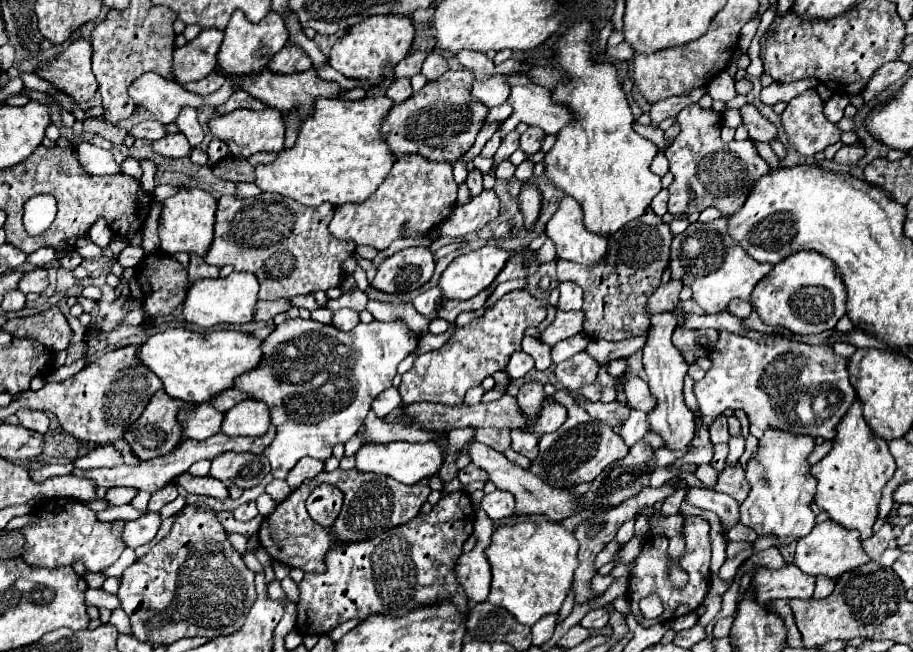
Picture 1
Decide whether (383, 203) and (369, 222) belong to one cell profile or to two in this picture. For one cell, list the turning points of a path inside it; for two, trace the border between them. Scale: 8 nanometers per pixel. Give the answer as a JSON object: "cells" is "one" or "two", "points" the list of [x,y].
{"cells":"one","points":[[378,213]]}

